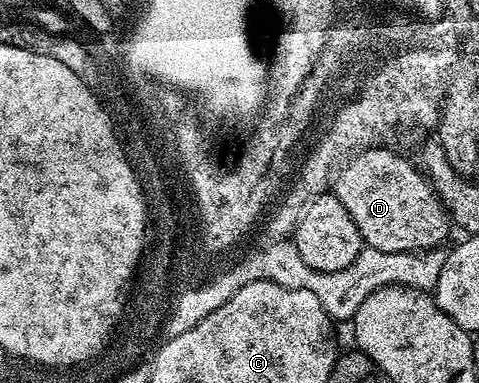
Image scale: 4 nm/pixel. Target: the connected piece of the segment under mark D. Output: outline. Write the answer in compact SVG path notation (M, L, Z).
M382 145L350 154L349 175L337 173L331 182L331 194L351 213L362 244L384 253L426 253L440 248L451 228L451 215L433 188L433 184L416 166Z

